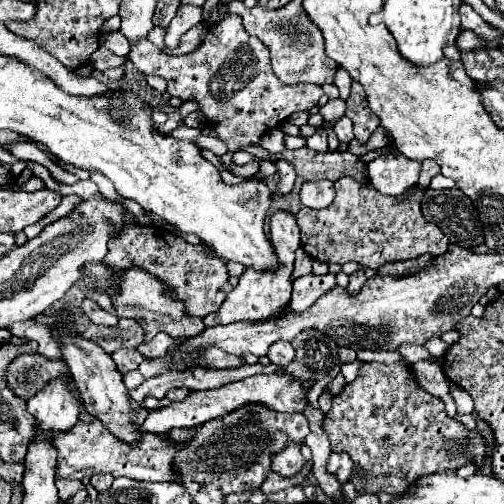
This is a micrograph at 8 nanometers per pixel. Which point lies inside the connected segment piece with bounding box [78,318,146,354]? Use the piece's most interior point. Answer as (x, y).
(127, 333)

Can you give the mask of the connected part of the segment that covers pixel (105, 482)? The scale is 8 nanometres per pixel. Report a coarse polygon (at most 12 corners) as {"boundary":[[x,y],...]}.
{"boundary":[[110,474],[90,476],[90,484],[102,494],[112,486]]}

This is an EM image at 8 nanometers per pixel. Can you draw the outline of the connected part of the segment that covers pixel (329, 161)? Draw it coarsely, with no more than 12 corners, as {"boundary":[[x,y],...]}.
{"boundary":[[282,150],[304,180],[350,176],[366,184],[366,164],[350,152]]}

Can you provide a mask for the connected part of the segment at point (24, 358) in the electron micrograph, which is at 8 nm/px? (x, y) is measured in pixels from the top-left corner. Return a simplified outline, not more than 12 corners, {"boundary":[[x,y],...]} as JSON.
{"boundary":[[20,354],[6,368],[6,384],[30,400],[50,378],[70,374],[64,360]]}

